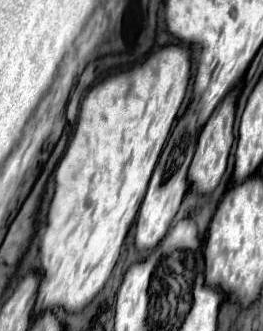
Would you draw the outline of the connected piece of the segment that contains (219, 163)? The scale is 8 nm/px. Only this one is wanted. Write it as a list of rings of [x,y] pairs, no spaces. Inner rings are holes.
[[[234,87],[234,91],[230,91],[230,95],[226,95],[226,99],[222,99],[222,103],[218,105],[218,111],[214,111],[210,115],[210,119],[206,121],[206,125],[198,137],[196,153],[194,153],[190,171],[188,171],[188,179],[198,193],[212,193],[224,175],[228,153],[230,153],[232,141],[234,141],[232,129],[234,129],[234,115],[236,115],[236,97],[238,97],[238,87]]]

